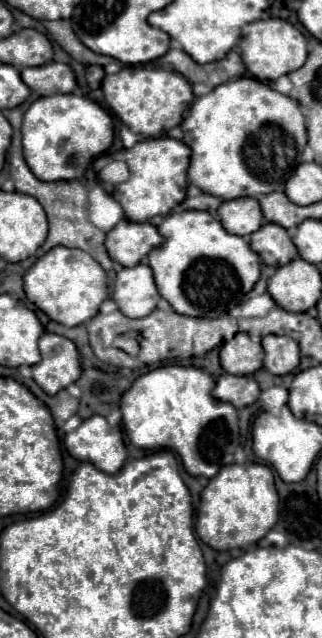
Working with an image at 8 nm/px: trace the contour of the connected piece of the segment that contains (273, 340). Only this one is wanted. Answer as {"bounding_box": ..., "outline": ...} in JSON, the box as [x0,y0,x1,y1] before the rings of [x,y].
{"bounding_box":[261,336,301,374],"outline":[[[265,336],[261,340],[263,350],[265,350],[265,358],[263,358],[263,366],[271,372],[271,374],[289,374],[299,366],[301,354],[299,354],[299,346],[293,338],[289,336]]]}

